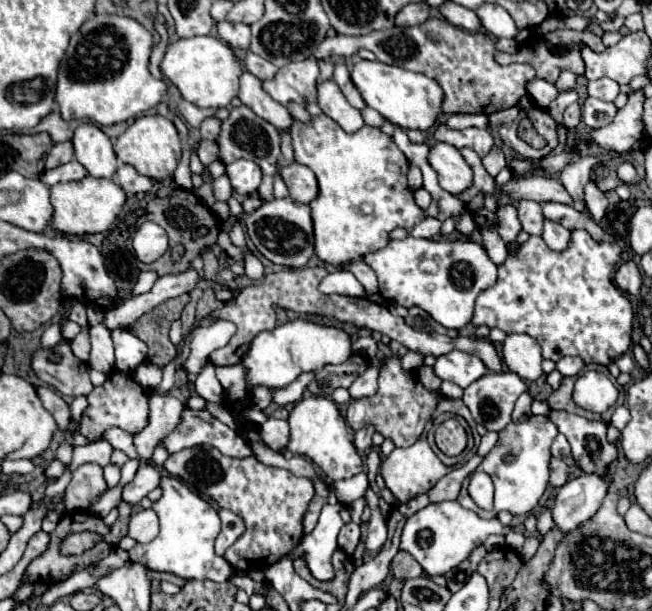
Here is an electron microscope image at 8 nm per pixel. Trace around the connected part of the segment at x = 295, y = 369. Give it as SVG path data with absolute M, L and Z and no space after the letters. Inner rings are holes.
M305 319L289 321L271 331L261 331L249 345L243 357L245 383L249 389L267 387L269 391L283 389L293 383L303 371L317 371L329 363L345 363L351 355L351 339L345 331L325 325L315 325Z

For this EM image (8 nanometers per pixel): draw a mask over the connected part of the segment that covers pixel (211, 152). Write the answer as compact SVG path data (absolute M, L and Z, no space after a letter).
M201 139L199 147L197 147L197 155L199 155L199 159L201 159L203 165L209 165L209 163L213 163L213 161L219 159L219 145L215 141Z

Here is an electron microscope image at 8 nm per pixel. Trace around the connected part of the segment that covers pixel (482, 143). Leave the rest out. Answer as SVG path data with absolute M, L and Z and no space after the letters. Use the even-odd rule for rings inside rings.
M440 124L435 127L433 137L437 141L449 143L449 145L453 145L457 149L469 147L479 157L487 155L491 151L491 147L493 147L491 133L487 129L479 129L479 127L469 127L469 129L463 129L463 131L453 131L453 129L447 129L444 124Z

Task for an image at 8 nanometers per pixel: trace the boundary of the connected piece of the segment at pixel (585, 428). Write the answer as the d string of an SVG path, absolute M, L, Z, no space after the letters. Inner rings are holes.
M551 411L549 419L571 443L571 455L583 473L601 477L607 473L609 463L619 459L617 445L607 441L607 425L603 421L589 421L567 411Z

